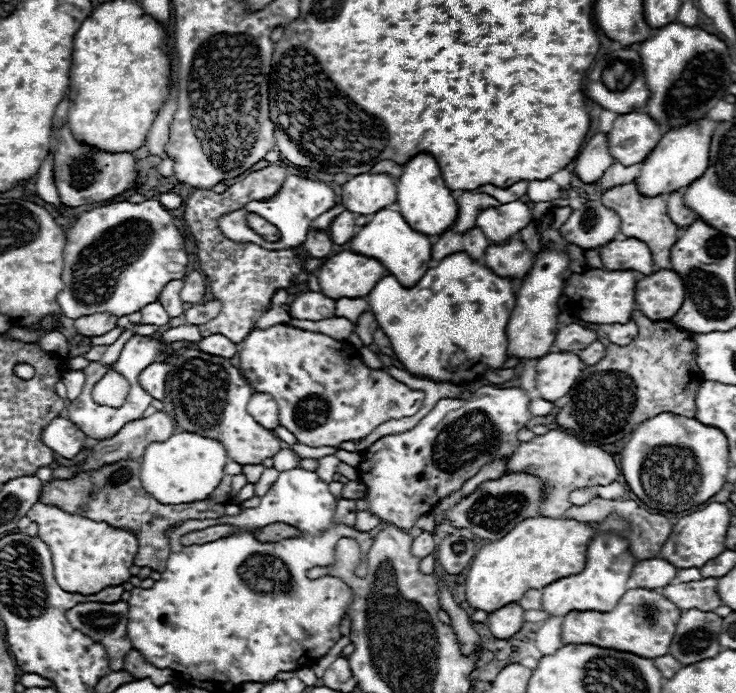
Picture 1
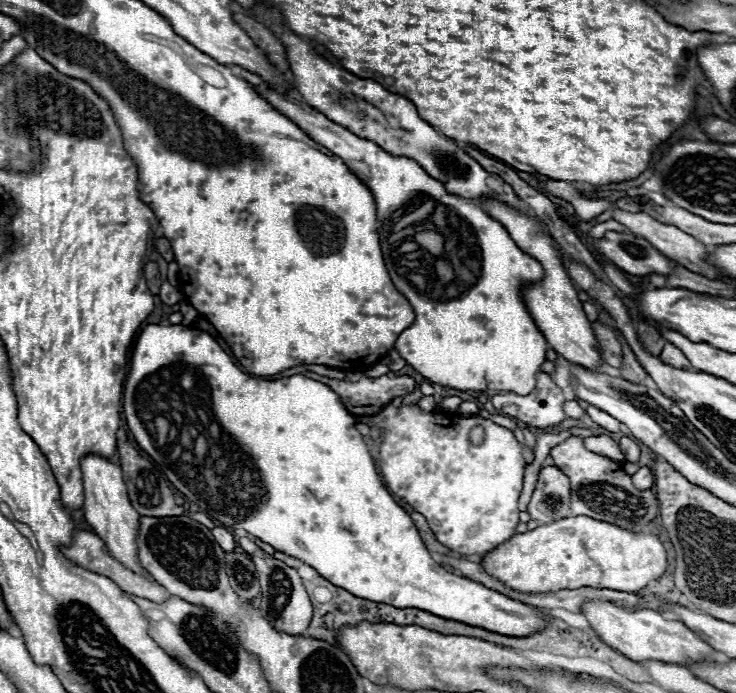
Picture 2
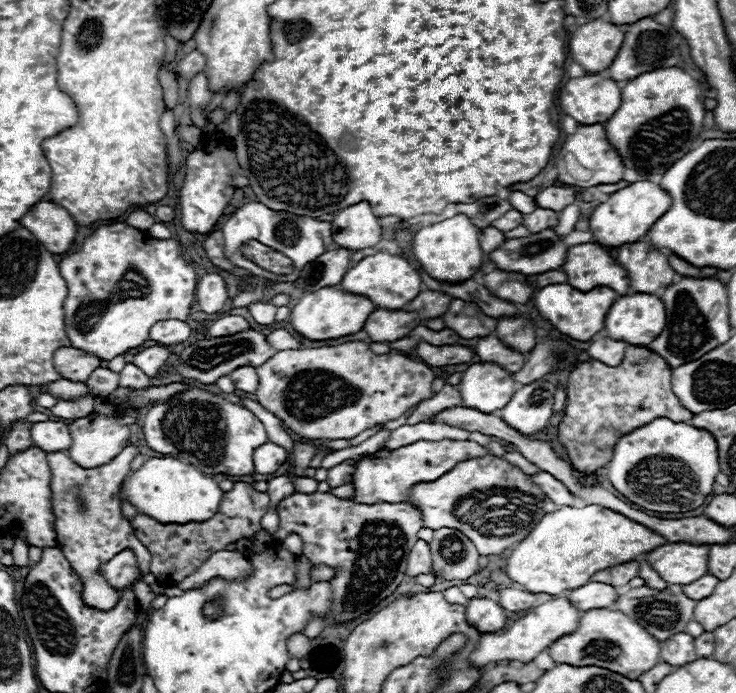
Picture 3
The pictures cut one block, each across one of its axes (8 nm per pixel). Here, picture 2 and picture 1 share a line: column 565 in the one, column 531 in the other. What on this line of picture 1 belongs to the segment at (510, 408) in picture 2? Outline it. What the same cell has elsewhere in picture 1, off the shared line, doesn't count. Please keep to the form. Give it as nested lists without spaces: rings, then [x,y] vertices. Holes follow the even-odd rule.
[[[482,386],[468,400],[442,398],[412,430],[380,438],[362,454],[360,462],[360,480],[368,488],[368,512],[400,528],[412,528],[416,516],[430,512],[440,498],[458,490],[466,480],[478,474],[482,466],[500,458],[510,460],[514,456],[520,444],[516,436],[532,420],[532,412],[528,410],[530,402],[532,398],[522,388]]]

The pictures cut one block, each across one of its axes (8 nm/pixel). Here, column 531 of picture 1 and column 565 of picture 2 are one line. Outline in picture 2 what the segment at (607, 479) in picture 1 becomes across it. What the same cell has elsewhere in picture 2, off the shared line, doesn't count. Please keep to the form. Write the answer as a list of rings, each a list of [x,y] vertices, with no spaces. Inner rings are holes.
[[[572,436],[566,442],[558,444],[550,452],[554,466],[560,468],[572,484],[572,514],[574,516],[592,516],[594,520],[608,520],[620,528],[634,532],[648,532],[648,528],[658,518],[658,500],[652,490],[638,490],[632,484],[632,478],[622,470],[622,464],[588,452],[582,444],[582,438]]]

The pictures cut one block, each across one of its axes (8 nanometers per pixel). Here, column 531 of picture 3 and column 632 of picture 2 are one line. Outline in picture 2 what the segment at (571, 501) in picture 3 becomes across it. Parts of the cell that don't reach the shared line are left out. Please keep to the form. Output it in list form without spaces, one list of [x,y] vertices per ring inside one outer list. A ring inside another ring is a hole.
[[[648,466],[640,468],[640,470],[632,476],[632,480],[634,480],[636,488],[640,488],[640,490],[650,490],[650,488],[654,486],[654,474],[652,474],[652,470],[650,470]]]

